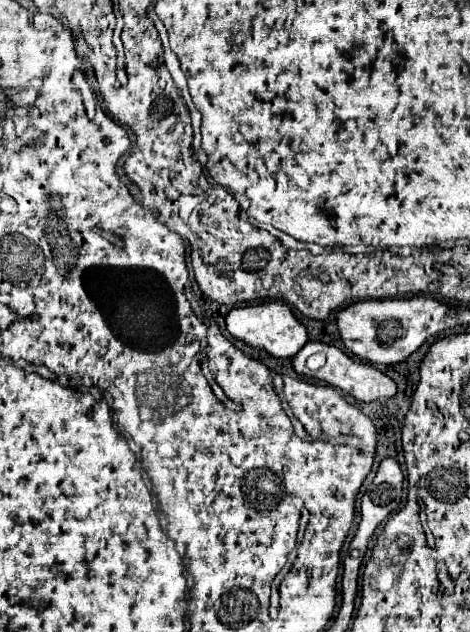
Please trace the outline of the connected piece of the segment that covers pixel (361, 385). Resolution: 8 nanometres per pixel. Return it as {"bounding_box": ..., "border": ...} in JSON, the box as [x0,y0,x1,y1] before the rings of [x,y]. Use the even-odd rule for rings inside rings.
{"bounding_box":[291,340,397,402],"border":[[[309,340],[309,342],[299,350],[299,354],[295,354],[295,356],[291,358],[291,364],[293,364],[293,370],[295,370],[297,374],[301,374],[301,376],[311,376],[311,378],[319,378],[319,380],[323,380],[323,382],[329,382],[329,386],[339,388],[339,390],[343,390],[345,394],[351,394],[351,396],[353,396],[355,400],[359,400],[359,402],[373,402],[373,400],[377,400],[377,398],[393,398],[395,392],[397,392],[395,382],[393,382],[387,374],[383,374],[381,370],[373,368],[371,364],[365,364],[365,362],[359,360],[359,358],[351,358],[351,356],[347,356],[345,352],[341,352],[339,348],[329,346],[329,344],[323,344],[323,342],[313,342],[313,340]],[[313,352],[325,352],[325,356],[327,356],[325,366],[323,366],[321,370],[317,370],[317,372],[313,372],[313,370],[309,370],[309,368],[305,366],[305,360],[307,360]]]}

